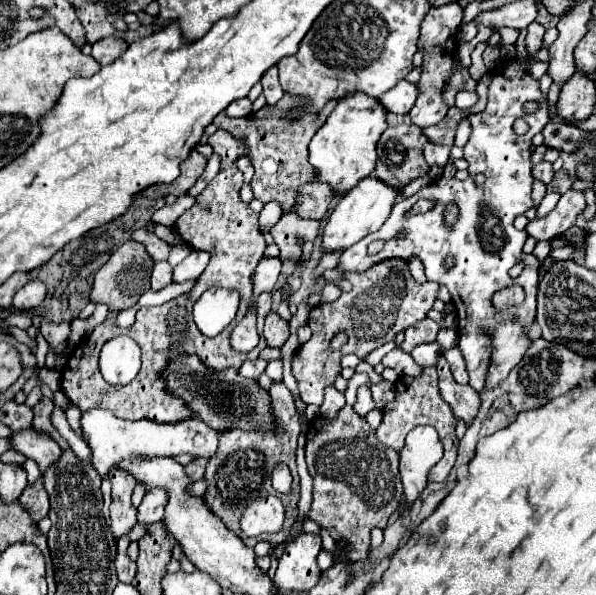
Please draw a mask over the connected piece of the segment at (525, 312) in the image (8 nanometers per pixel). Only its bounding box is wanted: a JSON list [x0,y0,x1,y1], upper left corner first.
[341,63,547,391]

